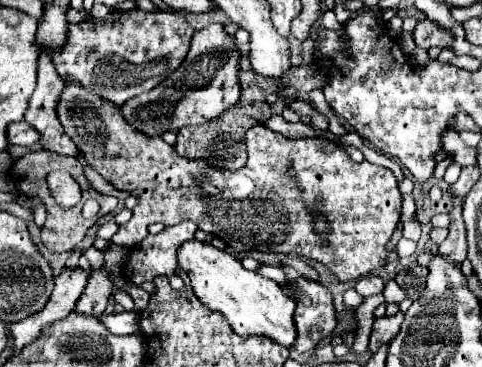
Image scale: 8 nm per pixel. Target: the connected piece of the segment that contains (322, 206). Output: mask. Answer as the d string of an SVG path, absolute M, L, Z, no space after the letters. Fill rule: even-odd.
M66 84L60 104L58 116L66 130L66 134L74 140L74 144L84 152L88 164L112 186L130 190L140 196L140 204L134 208L134 216L130 222L122 224L118 232L112 236L112 242L122 246L134 246L142 242L148 234L148 226L154 222L162 222L164 226L178 224L182 220L198 222L198 226L226 240L232 250L260 250L260 252L282 252L282 254L298 254L304 258L318 260L326 264L340 282L354 282L362 276L368 276L372 270L382 268L386 260L386 244L392 238L394 230L400 222L402 196L398 190L398 182L392 170L384 166L376 166L370 162L354 162L336 142L326 138L286 138L278 132L272 132L268 126L258 126L246 131L244 142L248 151L248 160L240 170L224 170L208 164L202 158L184 158L178 156L174 146L166 144L161 136L142 136L142 132L134 132L122 116L118 116L118 106L98 100L88 92L82 92L76 84ZM322 212L328 222L328 238L320 238L314 232L314 218Z

